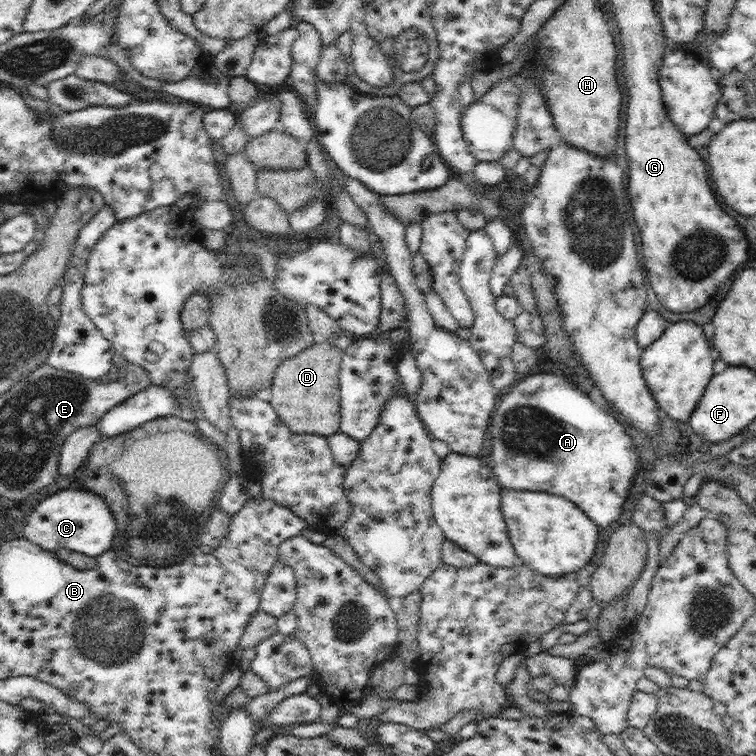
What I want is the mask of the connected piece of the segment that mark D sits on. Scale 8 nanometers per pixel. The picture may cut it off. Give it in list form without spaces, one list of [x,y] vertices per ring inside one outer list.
[[[317,340],[294,358],[284,360],[276,368],[269,404],[281,422],[297,434],[307,433],[328,437],[339,432],[341,401],[339,371],[344,350],[329,340]]]

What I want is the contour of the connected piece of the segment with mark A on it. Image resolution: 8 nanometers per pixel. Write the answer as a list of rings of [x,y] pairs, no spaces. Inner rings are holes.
[[[556,374],[526,376],[501,398],[488,428],[492,436],[492,464],[488,466],[492,466],[500,486],[518,490],[544,490],[568,498],[568,501],[580,506],[600,529],[615,524],[641,463],[637,446],[623,425],[606,408],[596,406],[589,394],[578,390],[568,378]]]

